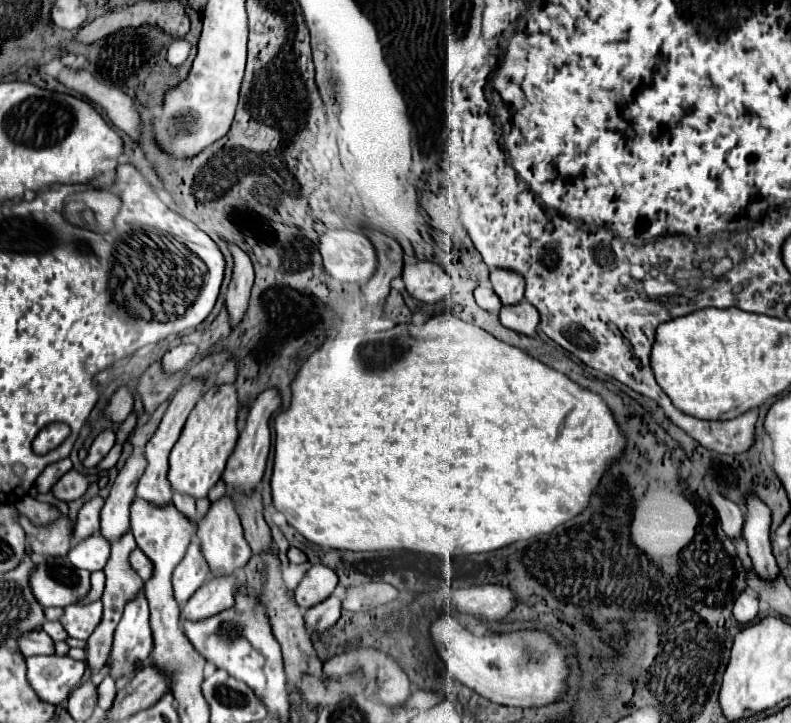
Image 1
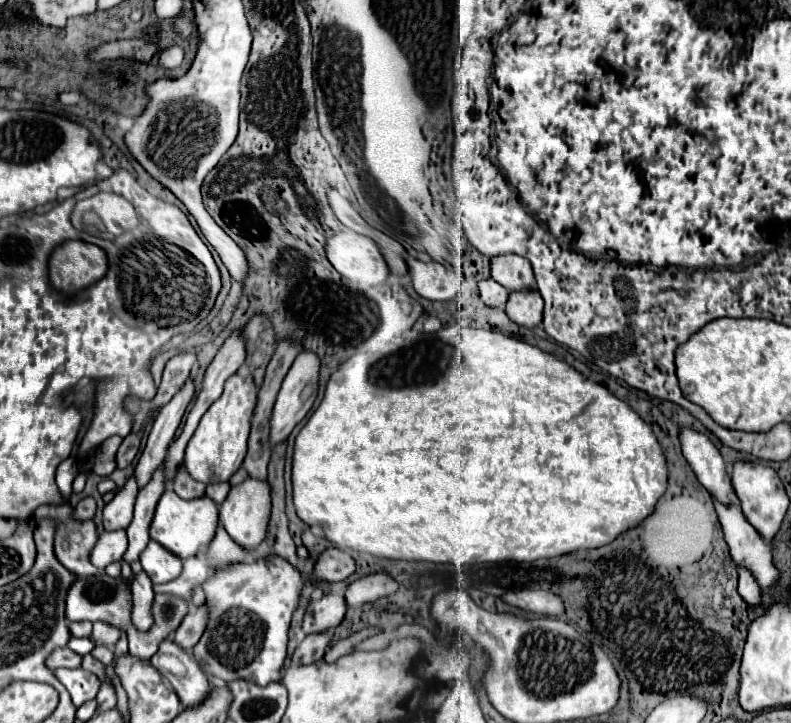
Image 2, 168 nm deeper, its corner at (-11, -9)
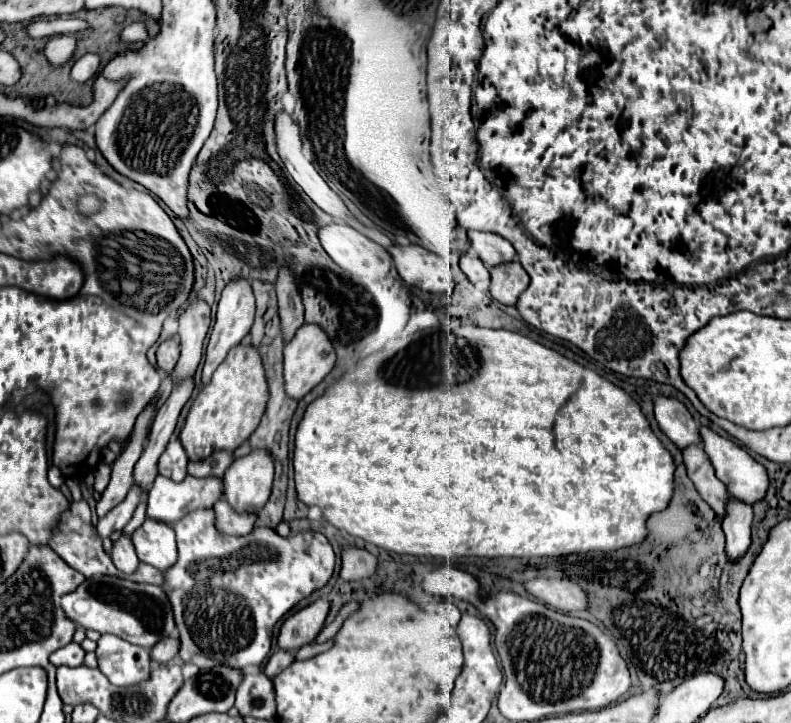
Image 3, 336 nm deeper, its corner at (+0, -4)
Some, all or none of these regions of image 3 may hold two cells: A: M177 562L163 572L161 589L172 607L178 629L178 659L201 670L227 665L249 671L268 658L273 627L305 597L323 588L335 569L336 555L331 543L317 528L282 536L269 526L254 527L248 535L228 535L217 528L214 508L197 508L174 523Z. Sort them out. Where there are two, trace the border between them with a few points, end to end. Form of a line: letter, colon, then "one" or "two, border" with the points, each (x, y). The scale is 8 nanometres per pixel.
A: one

